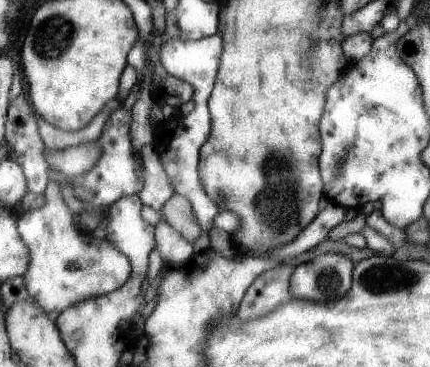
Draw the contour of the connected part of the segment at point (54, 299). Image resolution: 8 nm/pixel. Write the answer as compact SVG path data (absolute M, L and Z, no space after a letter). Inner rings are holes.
M50 181L45 195L46 204L36 210L18 214L18 228L25 243L30 247L31 261L28 270L23 276L30 296L48 312L57 311L62 314L69 306L83 303L86 299L107 295L118 290L129 281L132 274L132 263L116 245L110 244L107 239L94 238L89 231L81 232L75 223L73 211L65 204L61 195L62 184Z

